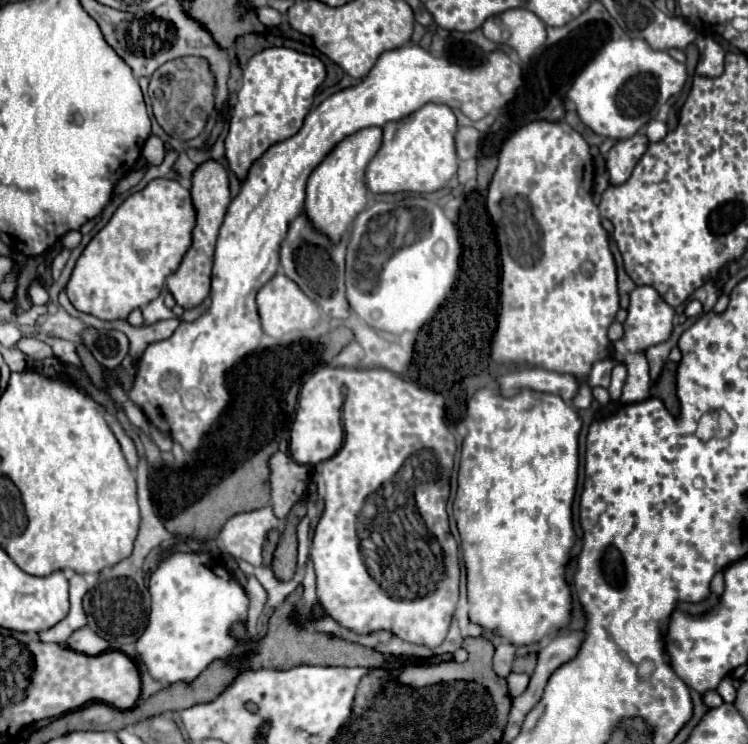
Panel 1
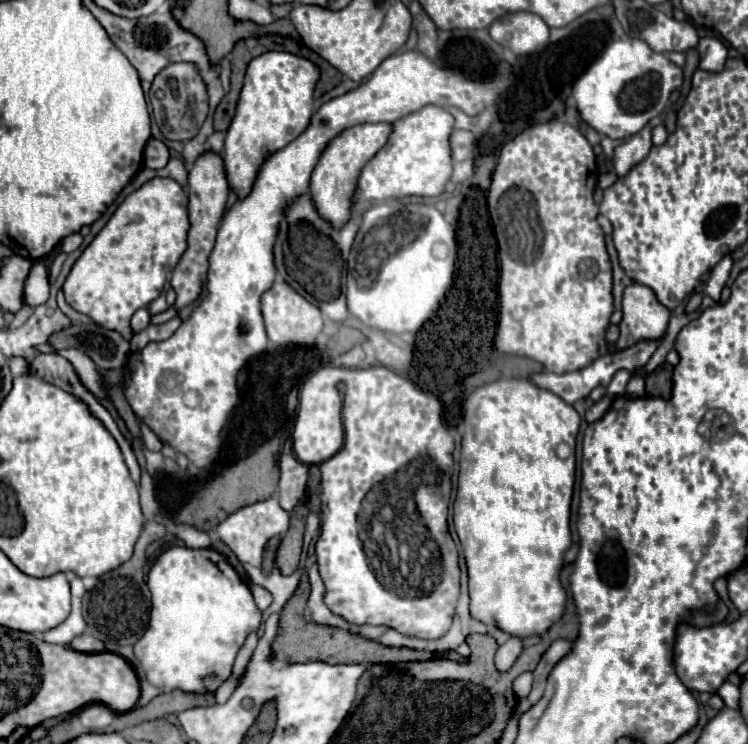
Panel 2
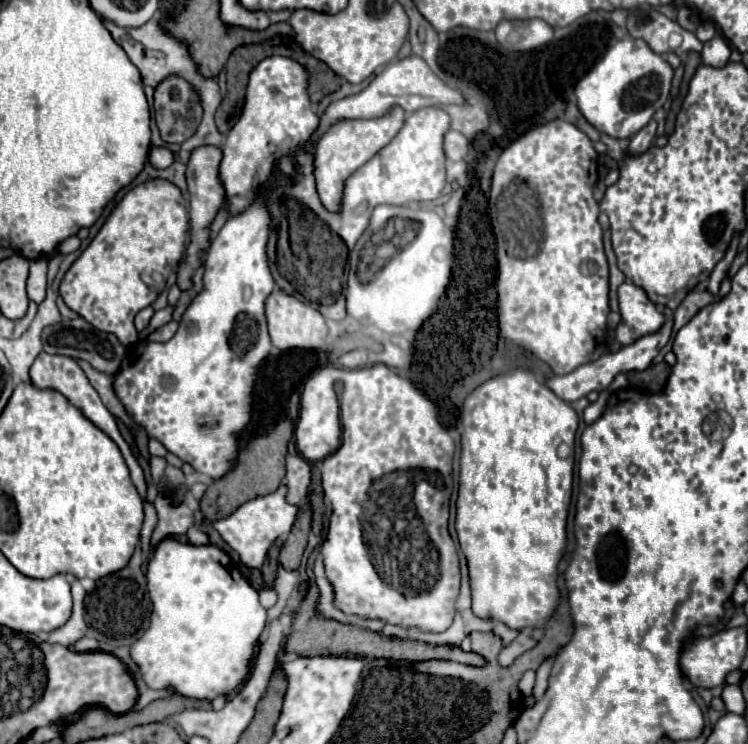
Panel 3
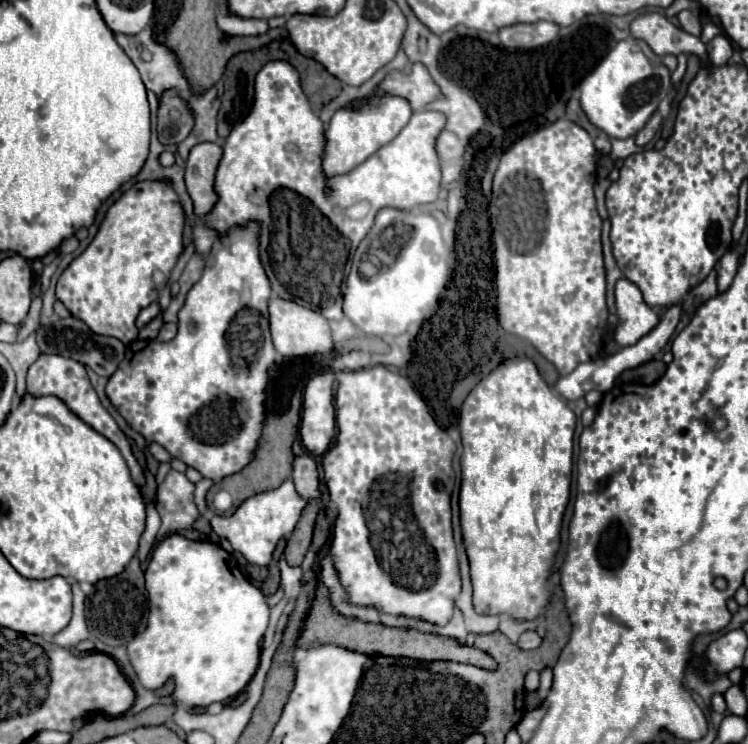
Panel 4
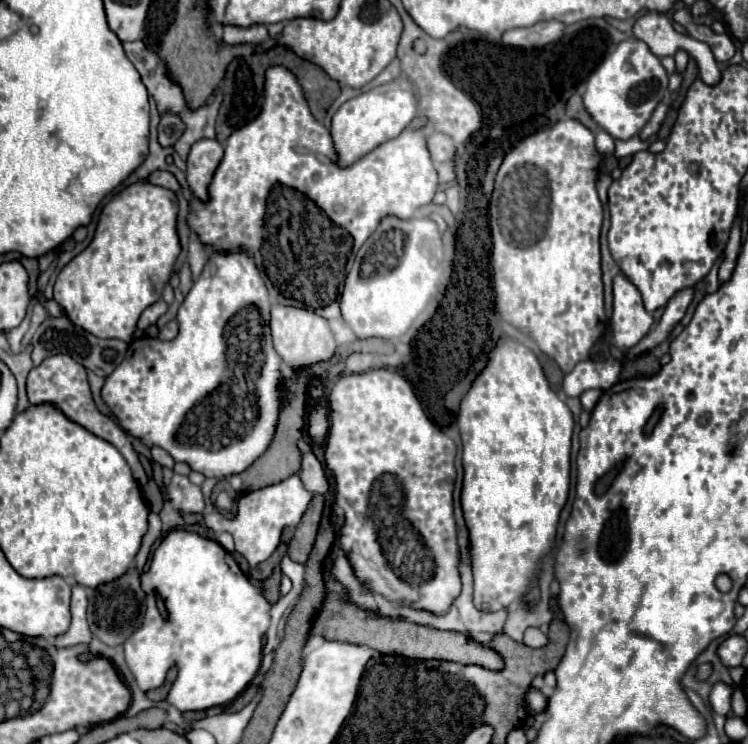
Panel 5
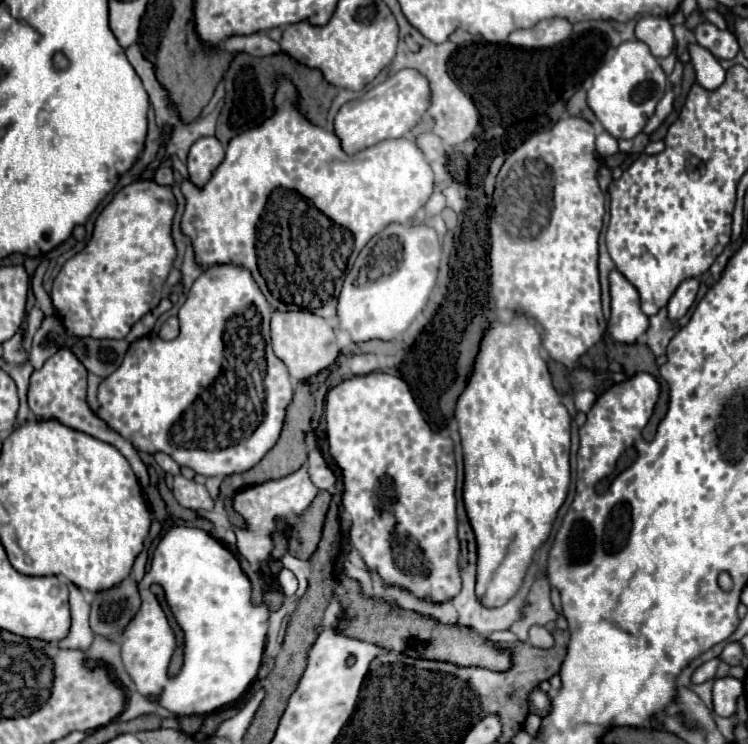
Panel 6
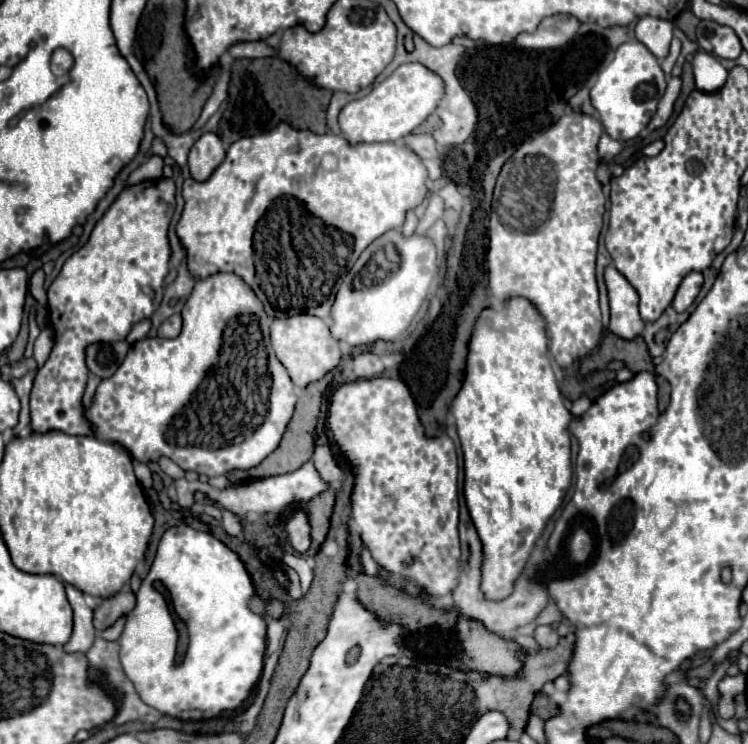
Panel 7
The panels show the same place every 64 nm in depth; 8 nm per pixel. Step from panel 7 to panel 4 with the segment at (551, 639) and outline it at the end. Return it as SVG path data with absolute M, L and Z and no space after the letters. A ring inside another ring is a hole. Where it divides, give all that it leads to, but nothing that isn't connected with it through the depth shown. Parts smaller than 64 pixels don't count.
M528 630L528 632L524 632L524 634L520 636L520 640L518 640L518 646L520 646L522 650L532 650L532 648L540 646L540 642L542 642L542 638L538 636L538 632L534 632L534 630Z

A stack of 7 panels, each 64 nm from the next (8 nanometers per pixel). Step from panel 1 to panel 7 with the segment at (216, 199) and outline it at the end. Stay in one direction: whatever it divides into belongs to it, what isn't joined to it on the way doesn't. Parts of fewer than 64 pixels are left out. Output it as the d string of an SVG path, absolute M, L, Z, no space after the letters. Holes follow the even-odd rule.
M214 132L202 134L188 154L188 166L194 180L206 180L226 158L226 150Z

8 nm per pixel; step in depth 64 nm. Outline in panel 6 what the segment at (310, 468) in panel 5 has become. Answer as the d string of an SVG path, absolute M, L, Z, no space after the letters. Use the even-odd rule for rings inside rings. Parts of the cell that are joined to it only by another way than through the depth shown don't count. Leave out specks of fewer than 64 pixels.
M310 430L306 436L306 444L308 444L308 472L312 482L320 488L320 490L334 490L336 488L336 474L330 468L328 460L324 458L324 454L320 452L318 444L316 444L316 430Z

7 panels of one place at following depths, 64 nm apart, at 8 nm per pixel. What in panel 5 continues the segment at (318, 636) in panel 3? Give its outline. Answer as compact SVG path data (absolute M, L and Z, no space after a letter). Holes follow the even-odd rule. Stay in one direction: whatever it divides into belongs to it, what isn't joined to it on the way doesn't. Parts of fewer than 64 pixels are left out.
M326 578L326 602L316 618L316 624L312 628L312 634L324 632L326 638L330 640L342 640L350 644L366 644L382 654L398 654L406 658L418 658L418 660L448 660L448 662L458 662L458 664L476 664L484 666L488 670L502 670L504 660L500 654L496 654L492 648L486 648L478 642L472 642L468 634L464 632L448 632L448 630L438 630L422 624L414 624L402 618L388 618L380 616L378 612L364 610L358 604L350 602L346 588L332 578Z

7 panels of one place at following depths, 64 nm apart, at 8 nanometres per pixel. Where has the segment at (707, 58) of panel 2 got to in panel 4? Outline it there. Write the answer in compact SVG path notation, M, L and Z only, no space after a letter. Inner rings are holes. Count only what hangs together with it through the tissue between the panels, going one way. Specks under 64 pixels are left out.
M718 34L716 38L712 38L706 46L708 46L708 58L712 66L722 66L732 56L732 44L724 34Z

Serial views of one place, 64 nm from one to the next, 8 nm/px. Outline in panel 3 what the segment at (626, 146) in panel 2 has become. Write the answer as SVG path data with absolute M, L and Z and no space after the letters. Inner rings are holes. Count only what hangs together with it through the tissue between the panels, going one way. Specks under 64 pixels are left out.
M652 118L648 122L648 126L644 126L636 136L632 136L632 140L630 140L630 154L642 154L642 152L646 152L652 146L652 140L656 136L656 126L658 124Z

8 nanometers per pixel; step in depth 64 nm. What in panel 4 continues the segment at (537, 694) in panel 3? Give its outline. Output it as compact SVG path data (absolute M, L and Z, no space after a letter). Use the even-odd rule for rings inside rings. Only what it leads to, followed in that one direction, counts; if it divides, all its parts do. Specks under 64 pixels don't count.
M546 668L540 672L540 688L538 688L538 694L544 698L552 688L552 670Z

